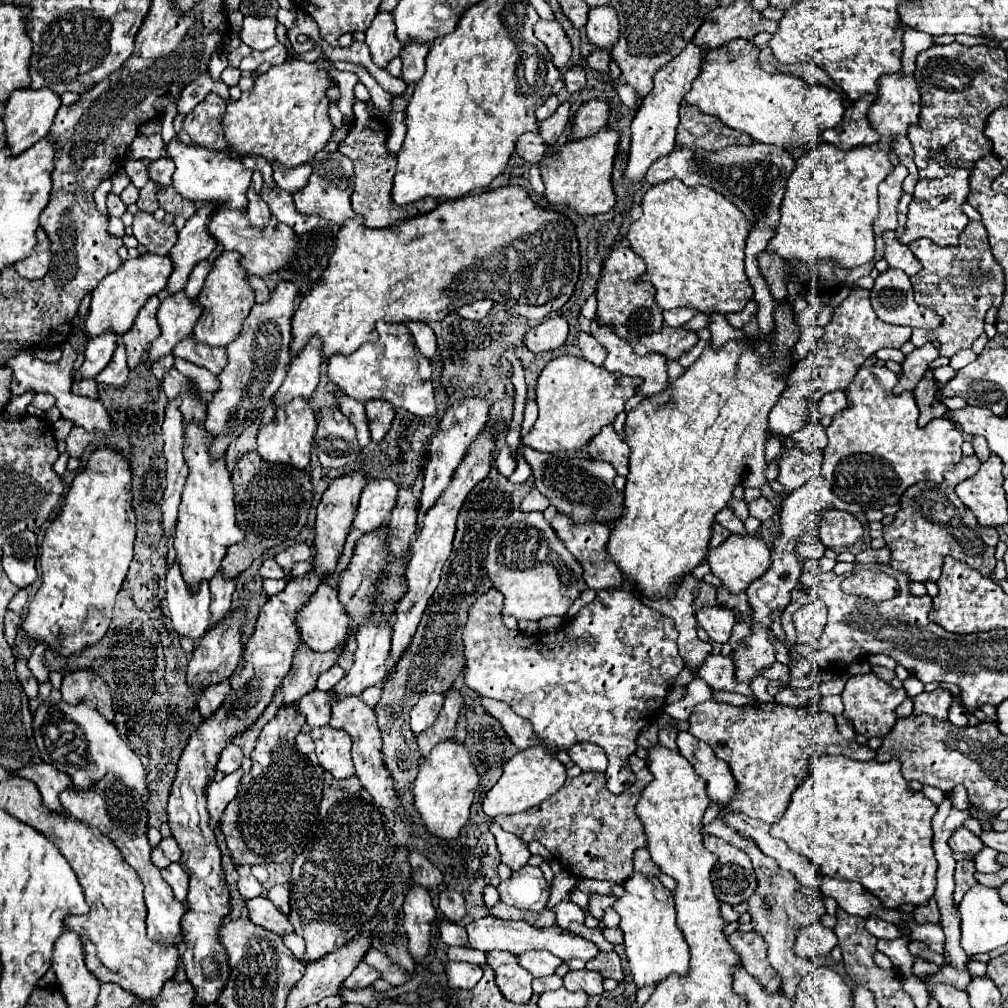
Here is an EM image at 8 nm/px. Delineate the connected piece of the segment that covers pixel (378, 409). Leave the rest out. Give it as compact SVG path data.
M366 401L364 407L370 425L370 437L374 443L380 443L394 419L394 407L388 401Z

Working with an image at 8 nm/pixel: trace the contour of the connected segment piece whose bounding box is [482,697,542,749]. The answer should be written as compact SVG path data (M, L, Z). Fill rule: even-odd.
M482 697L482 707L502 723L508 737L514 741L514 745L518 745L518 749L542 745L542 741L538 741L538 735L534 733L534 729L530 725L530 721L518 717L506 703Z

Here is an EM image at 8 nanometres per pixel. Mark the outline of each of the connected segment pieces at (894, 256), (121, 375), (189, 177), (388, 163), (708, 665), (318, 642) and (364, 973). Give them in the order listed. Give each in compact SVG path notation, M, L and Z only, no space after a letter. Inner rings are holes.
M886 231L882 235L882 239L884 239L884 245L886 245L884 259L890 263L890 267L902 269L910 277L920 271L920 261L914 257L914 253L908 249L908 245L904 245L896 239L894 231Z
M122 345L116 347L112 361L108 363L108 367L96 377L98 383L110 385L110 387L120 387L126 383L128 379L128 367L126 367L126 349Z
M174 137L166 147L166 157L172 157L176 169L172 175L172 187L192 201L218 201L228 209L246 209L246 191L252 181L252 171L242 165L240 159L232 159L222 151L212 151L202 145L186 145Z
M354 99L354 115L356 121L350 127L348 135L344 141L340 141L340 153L344 153L346 157L350 157L354 161L354 193L352 193L352 209L364 217L364 227L370 229L386 229L392 227L398 221L408 221L414 219L418 215L430 213L438 201L432 197L426 197L422 201L416 201L412 205L400 207L392 201L390 191L392 191L392 175L396 173L396 159L392 155L388 155L386 151L386 139L388 139L388 129L380 119L374 119L368 115L366 111L366 103Z
M724 655L706 657L698 675L716 691L732 691L732 693L740 693L740 695L746 695L746 697L756 700L748 683L736 683L734 665L732 665L730 657L724 657Z
M320 583L308 603L298 611L296 625L302 641L312 651L326 653L346 645L350 619L338 601L338 591Z
M362 961L362 963L352 971L352 975L342 983L342 989L362 989L362 987L372 985L376 979L380 979L380 977L378 977L378 971Z

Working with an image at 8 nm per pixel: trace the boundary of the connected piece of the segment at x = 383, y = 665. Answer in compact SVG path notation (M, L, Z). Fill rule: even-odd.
M380 613L370 615L370 623L358 631L358 649L352 669L334 687L334 693L344 699L362 695L364 689L382 683L388 677L388 655L392 639L392 621L380 625Z

